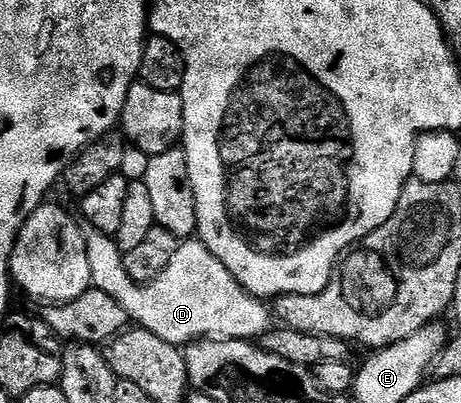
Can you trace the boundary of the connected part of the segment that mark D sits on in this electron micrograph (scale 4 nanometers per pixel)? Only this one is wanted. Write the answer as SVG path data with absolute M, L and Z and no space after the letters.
M96 231L88 232L87 250L89 251L92 286L105 291L105 295L113 295L113 299L117 299L117 303L121 303L121 307L125 307L128 318L138 328L153 331L153 335L161 335L161 339L165 339L165 343L186 347L192 341L207 338L259 339L272 324L273 317L268 306L266 309L263 306L266 304L260 298L252 297L247 290L242 289L235 276L225 267L225 263L221 263L221 259L217 259L217 255L209 252L203 246L203 242L198 239L184 240L179 246L177 255L173 255L173 259L169 259L169 267L165 267L165 271L161 271L161 275L157 275L146 284L134 281L129 275L129 271L125 271L124 252L120 249L118 240L114 236L107 236Z

